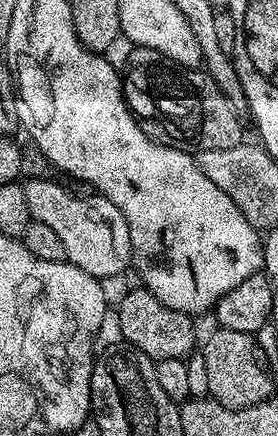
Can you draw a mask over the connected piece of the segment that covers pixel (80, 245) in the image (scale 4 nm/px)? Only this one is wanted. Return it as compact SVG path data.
M49 177L30 179L24 184L31 220L49 226L59 236L65 259L83 269L83 273L94 275L98 281L122 274L133 257L131 233L123 213L102 195L72 195L67 188L51 180Z

